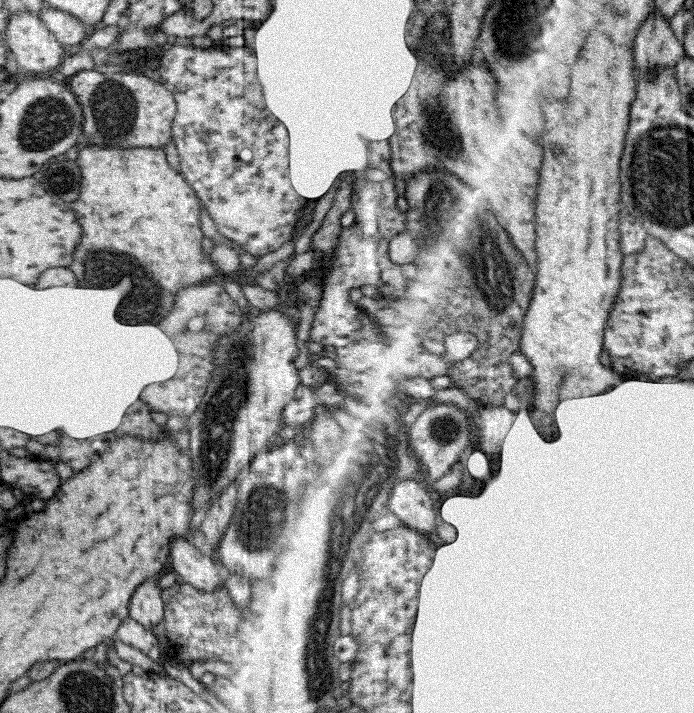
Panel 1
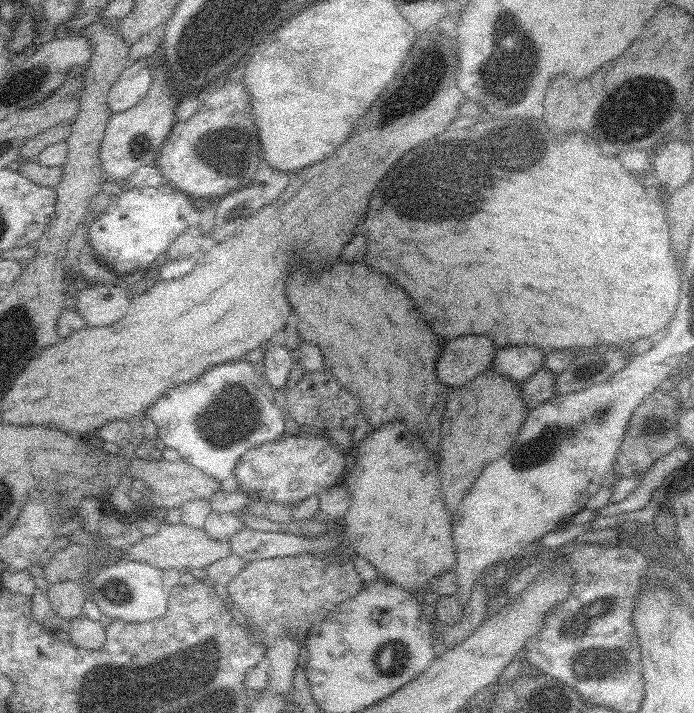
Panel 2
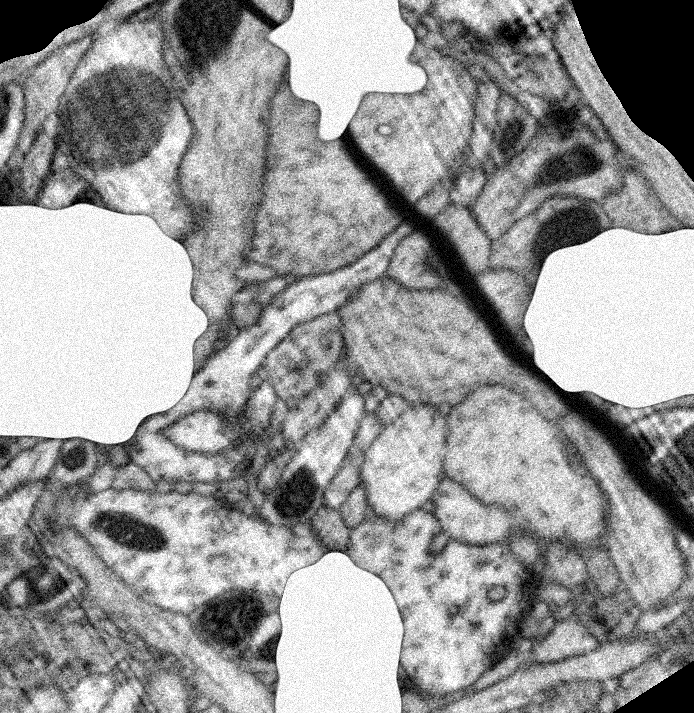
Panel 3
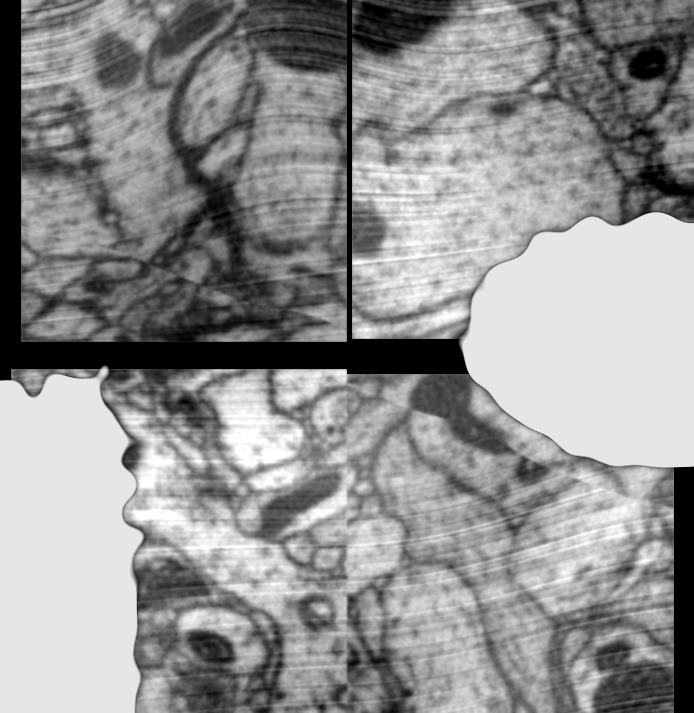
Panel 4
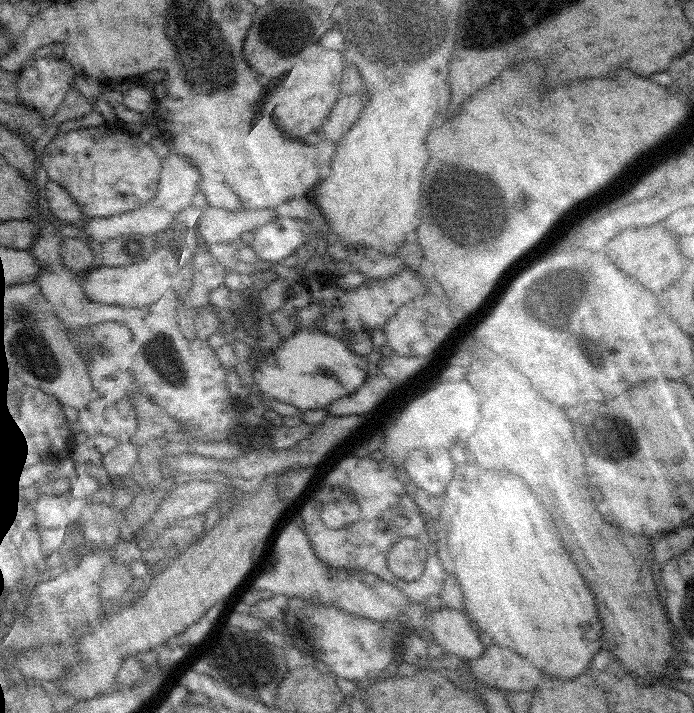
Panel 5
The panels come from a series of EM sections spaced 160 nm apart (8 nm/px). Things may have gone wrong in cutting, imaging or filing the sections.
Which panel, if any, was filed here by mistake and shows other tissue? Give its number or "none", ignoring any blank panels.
1

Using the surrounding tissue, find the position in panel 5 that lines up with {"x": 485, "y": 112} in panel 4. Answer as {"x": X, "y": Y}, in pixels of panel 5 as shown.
{"x": 600, "y": 96}

